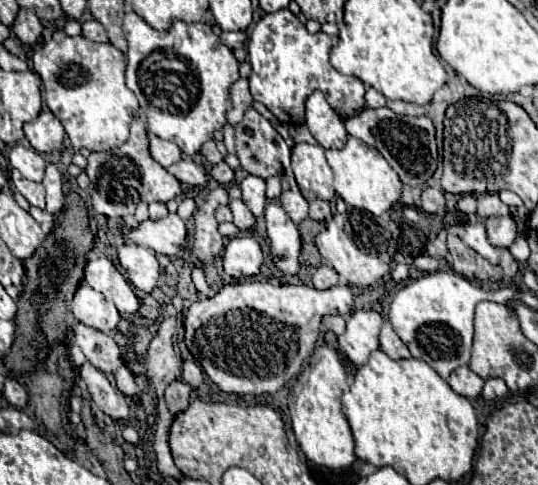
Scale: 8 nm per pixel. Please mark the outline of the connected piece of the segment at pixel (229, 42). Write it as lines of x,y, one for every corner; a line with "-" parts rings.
222,32
220,34
220,40
230,48
244,48
244,42
246,42
246,34
244,32

